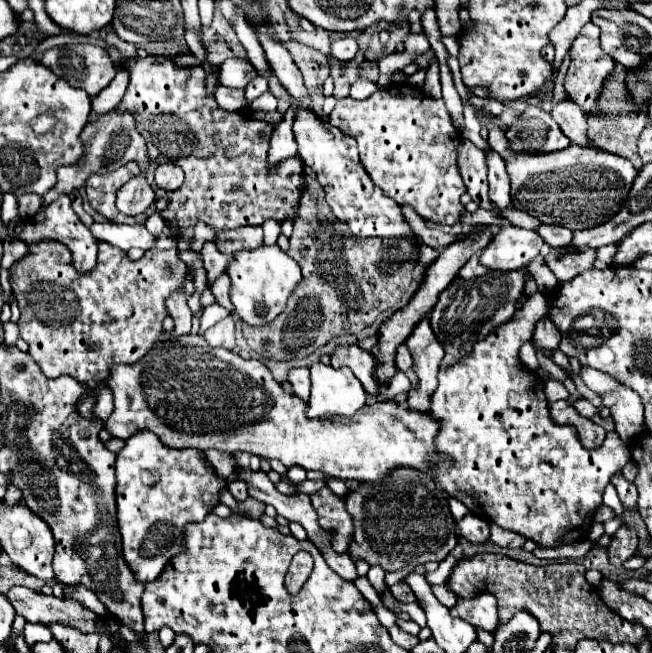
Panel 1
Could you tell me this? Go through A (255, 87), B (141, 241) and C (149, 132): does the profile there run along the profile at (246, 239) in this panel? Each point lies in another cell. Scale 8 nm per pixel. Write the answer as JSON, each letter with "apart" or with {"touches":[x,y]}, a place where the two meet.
{"A":"apart","B":"apart","C":{"touches":[238,227]}}

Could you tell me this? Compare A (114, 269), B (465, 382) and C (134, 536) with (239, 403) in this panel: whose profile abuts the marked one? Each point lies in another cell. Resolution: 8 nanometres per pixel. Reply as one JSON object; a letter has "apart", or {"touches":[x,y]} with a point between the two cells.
{"A":{"touches":[123,363]},"B":{"touches":[437,432]},"C":{"touches":[163,443]}}

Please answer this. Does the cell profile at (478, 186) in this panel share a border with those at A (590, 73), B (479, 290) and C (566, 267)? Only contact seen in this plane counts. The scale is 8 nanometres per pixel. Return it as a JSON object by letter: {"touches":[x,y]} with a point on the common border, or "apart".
{"A":"apart","B":"apart","C":"apart"}

